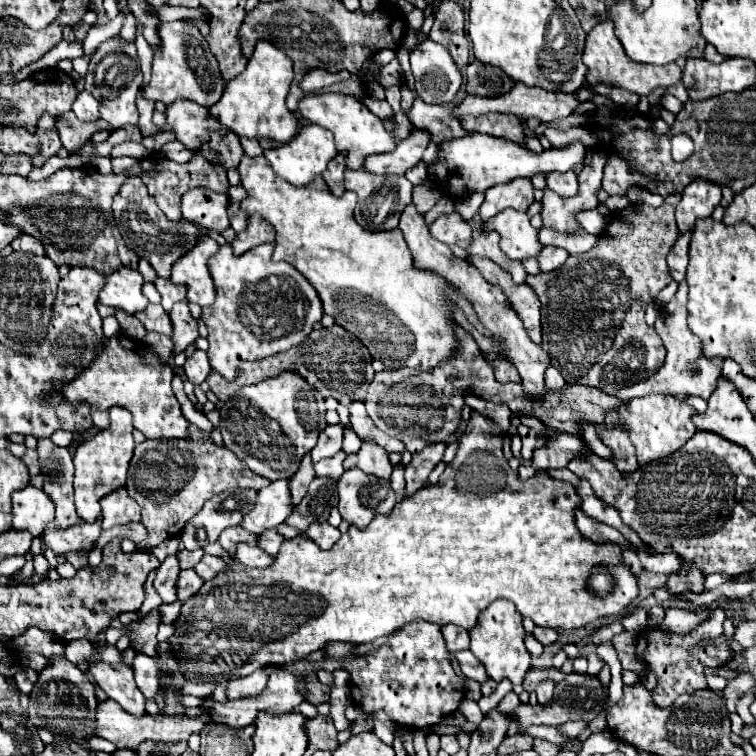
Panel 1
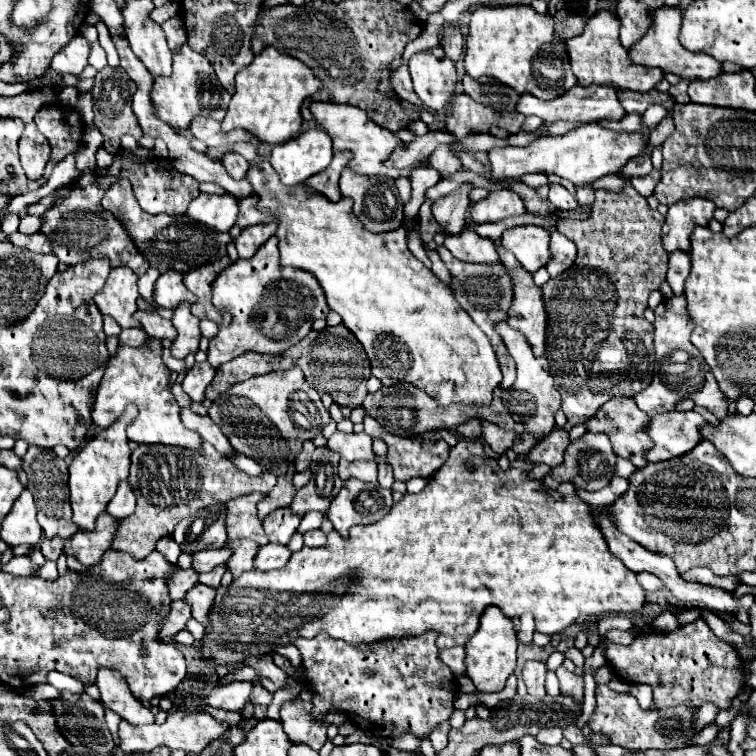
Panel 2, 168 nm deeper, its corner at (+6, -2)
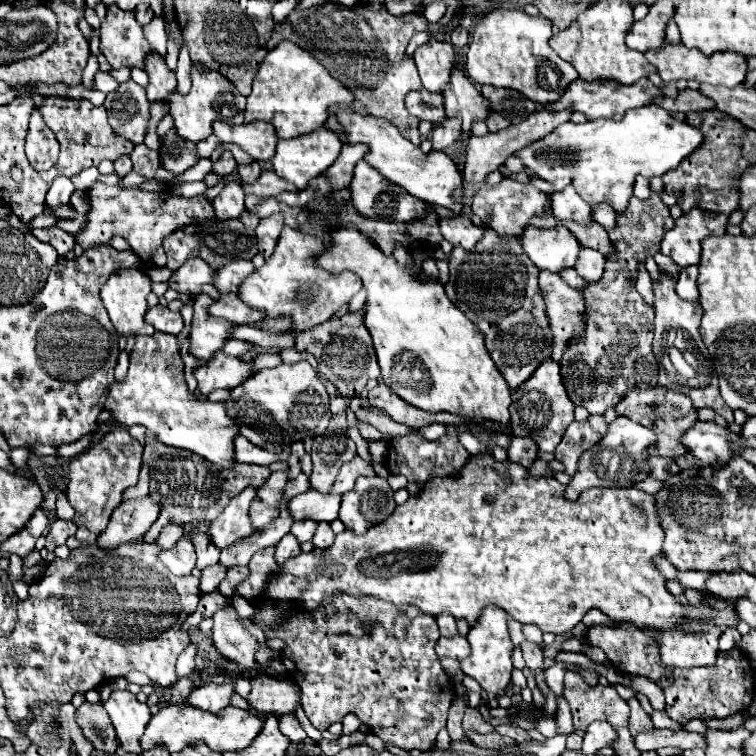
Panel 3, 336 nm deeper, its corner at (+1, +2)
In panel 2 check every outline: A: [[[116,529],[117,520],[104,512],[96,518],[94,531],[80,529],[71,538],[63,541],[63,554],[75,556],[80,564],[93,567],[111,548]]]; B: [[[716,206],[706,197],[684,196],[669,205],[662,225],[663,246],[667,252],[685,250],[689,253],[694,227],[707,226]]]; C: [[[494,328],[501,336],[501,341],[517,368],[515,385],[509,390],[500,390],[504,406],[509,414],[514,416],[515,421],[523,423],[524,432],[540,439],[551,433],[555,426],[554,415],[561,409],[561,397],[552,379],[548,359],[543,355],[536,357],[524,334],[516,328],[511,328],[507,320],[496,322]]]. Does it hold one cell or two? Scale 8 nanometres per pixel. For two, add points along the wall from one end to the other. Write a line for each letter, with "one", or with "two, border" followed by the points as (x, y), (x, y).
A: one
B: one
C: one

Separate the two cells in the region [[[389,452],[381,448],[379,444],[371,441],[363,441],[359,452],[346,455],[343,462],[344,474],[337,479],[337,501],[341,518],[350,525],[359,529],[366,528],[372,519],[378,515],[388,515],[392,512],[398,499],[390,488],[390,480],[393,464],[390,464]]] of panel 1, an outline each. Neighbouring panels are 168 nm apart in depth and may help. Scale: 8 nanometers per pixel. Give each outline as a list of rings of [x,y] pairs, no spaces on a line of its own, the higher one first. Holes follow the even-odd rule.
[[[363,441],[359,452],[346,455],[343,462],[344,470],[358,468],[366,474],[377,476],[382,480],[390,480],[393,464],[390,464],[389,452],[381,448],[379,444],[371,441]]]
[[[351,468],[350,470],[344,471],[342,477],[337,479],[337,495],[339,501],[337,501],[336,507],[339,508],[341,518],[346,520],[348,524],[363,529],[376,516],[390,514],[398,501],[395,492],[390,487],[390,483],[387,480],[366,474],[358,468]]]

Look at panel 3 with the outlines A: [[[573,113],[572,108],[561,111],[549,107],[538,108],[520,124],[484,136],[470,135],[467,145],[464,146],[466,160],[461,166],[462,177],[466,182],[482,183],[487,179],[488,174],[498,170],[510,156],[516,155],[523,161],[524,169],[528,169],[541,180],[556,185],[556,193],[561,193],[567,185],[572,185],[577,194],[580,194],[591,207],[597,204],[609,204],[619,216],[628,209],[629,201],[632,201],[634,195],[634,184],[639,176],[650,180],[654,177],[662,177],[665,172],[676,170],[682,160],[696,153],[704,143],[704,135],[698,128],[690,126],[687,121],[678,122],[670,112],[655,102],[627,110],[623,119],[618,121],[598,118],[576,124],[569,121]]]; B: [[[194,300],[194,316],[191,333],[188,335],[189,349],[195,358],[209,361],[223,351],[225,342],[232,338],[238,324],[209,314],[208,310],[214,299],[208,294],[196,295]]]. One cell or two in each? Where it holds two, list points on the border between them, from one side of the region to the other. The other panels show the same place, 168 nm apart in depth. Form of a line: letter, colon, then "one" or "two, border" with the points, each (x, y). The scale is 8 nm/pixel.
A: two, border (568, 121), (564, 121), (540, 140), (533, 141), (515, 154)
B: one

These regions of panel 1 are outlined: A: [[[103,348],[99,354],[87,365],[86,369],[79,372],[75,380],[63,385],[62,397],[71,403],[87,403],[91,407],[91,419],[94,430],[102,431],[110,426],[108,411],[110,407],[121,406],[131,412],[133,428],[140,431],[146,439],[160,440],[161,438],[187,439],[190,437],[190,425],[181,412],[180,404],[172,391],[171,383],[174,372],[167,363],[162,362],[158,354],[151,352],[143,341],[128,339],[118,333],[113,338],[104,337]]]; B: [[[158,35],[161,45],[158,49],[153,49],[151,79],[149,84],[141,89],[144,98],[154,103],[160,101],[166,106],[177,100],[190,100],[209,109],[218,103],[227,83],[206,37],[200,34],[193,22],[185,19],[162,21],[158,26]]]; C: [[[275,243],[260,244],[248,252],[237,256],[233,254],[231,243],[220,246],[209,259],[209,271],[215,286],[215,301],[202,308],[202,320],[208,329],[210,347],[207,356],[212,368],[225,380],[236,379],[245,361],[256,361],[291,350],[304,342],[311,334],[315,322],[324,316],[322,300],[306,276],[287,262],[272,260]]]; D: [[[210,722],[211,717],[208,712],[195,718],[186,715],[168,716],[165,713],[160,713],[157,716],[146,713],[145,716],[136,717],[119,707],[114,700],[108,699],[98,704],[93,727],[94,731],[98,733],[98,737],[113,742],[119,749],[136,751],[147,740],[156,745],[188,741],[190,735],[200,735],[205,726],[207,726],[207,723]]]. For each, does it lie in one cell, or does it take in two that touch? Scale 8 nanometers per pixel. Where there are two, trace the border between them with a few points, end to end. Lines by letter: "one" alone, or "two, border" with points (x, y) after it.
A: one
B: one
C: one
D: one

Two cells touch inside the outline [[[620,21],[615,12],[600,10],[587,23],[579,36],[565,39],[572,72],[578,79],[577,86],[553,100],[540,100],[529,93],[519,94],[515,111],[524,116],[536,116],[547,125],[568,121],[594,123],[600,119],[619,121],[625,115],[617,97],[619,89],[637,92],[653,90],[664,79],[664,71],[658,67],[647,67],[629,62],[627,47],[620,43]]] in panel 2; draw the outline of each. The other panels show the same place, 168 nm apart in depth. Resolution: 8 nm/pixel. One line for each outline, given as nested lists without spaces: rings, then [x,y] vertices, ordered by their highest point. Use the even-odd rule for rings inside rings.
[[[600,10],[587,23],[579,36],[565,39],[572,72],[578,79],[577,85],[614,86],[617,90],[637,92],[653,90],[664,79],[664,71],[658,67],[647,67],[629,62],[627,47],[620,43],[620,21],[615,12]]]
[[[577,85],[572,87],[571,91],[557,96],[553,100],[540,100],[537,96],[529,93],[519,94],[519,100],[515,106],[515,111],[524,116],[536,116],[543,120],[547,125],[554,122],[568,121],[571,123],[581,122],[594,123],[600,119],[611,119],[619,121],[625,115],[625,110],[622,108],[617,97],[617,89],[614,86],[595,85],[589,86]]]

